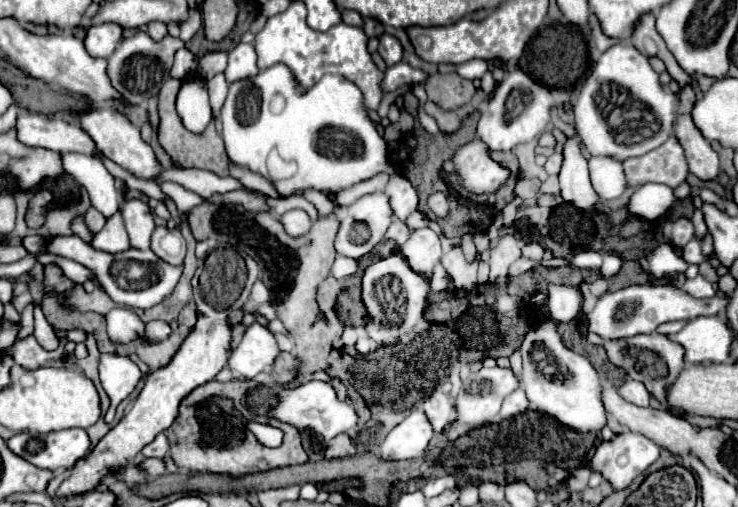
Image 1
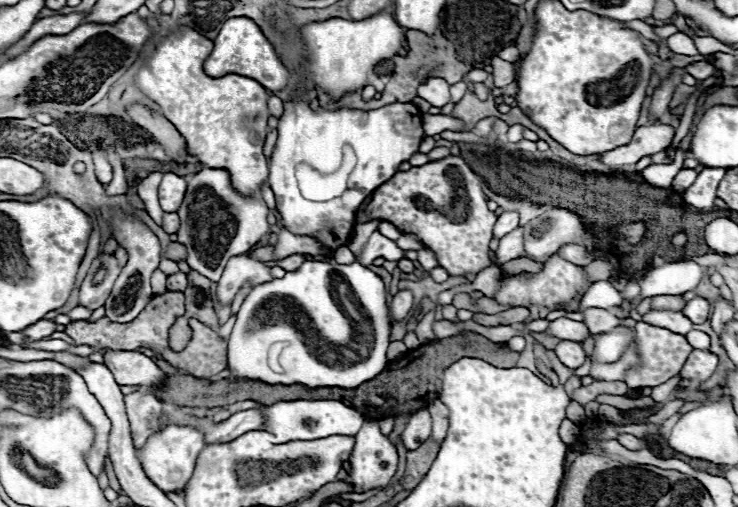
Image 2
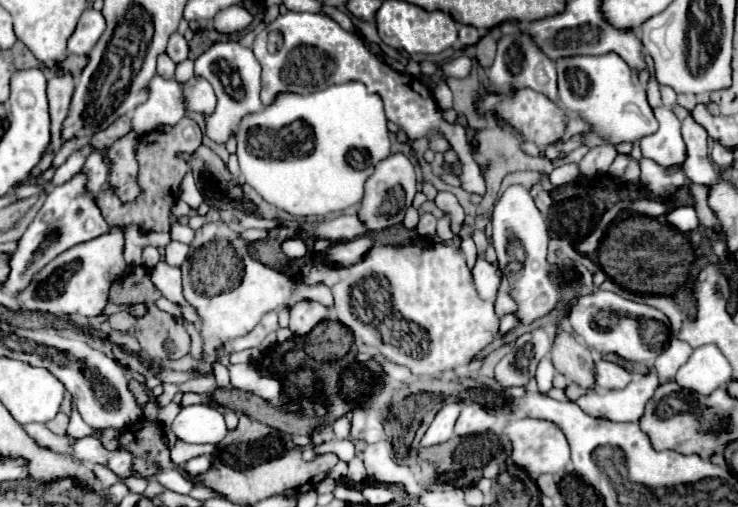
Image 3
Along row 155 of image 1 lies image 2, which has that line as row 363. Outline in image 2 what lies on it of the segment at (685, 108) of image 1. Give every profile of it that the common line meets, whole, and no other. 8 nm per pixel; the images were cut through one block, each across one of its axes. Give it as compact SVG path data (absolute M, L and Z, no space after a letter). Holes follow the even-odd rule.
M692 350L692 354L688 356L684 368L680 370L680 378L686 378L686 380L708 380L714 370L716 370L716 364L718 364L718 358L710 352L704 352L704 350Z

